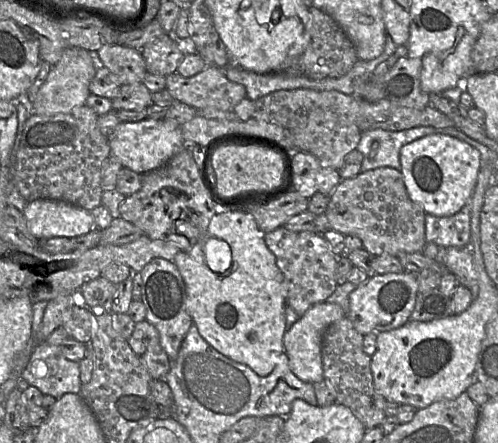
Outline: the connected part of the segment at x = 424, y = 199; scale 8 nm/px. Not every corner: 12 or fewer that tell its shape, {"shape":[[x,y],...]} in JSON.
{"shape":[[445,134],[404,145],[412,201],[438,217],[472,197],[479,151]]}

